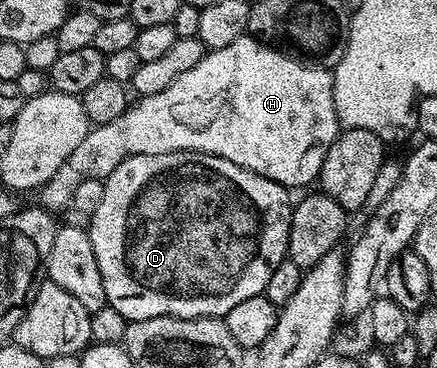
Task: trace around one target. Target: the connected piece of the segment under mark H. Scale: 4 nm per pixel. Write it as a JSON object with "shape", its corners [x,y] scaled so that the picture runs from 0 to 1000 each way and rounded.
{"shape":[[[574,101],[535,111],[535,122],[517,122],[517,133],[476,139],[462,155],[462,166],[453,166],[453,177],[444,177],[444,188],[432,188],[428,198],[416,198],[416,209],[403,212],[400,220],[389,220],[389,231],[380,231],[380,242],[371,242],[371,253],[343,253],[341,258],[318,261],[309,274],[295,277],[288,307],[279,307],[279,318],[265,321],[263,329],[243,329],[243,340],[213,342],[197,361],[192,380],[181,389],[178,405],[169,405],[169,416],[160,416],[160,427],[151,438],[142,438],[140,454],[133,457],[133,470],[124,470],[124,481],[114,481],[114,492],[101,500],[96,516],[89,522],[89,530],[94,527],[94,543],[89,541],[89,549],[112,576],[144,576],[149,568],[165,563],[165,538],[178,514],[178,503],[188,503],[188,492],[240,489],[252,470],[261,470],[261,459],[270,459],[270,448],[279,448],[279,438],[288,438],[297,427],[350,421],[352,416],[398,416],[400,410],[451,410],[453,416],[471,416],[490,427],[508,427],[517,438],[535,438],[535,448],[545,448],[554,459],[572,459],[581,470],[590,470],[629,497],[643,497],[645,505],[661,514],[696,508],[703,497],[721,500],[732,481],[737,438],[746,438],[746,416],[755,405],[755,394],[783,353],[783,337],[769,321],[769,288],[764,285],[764,253],[760,250],[760,207],[762,196],[757,190],[707,177]]]}

